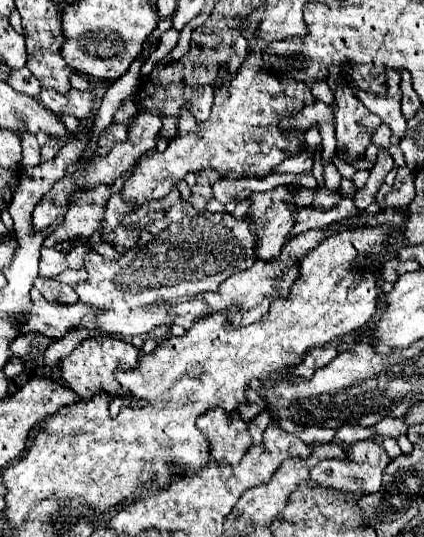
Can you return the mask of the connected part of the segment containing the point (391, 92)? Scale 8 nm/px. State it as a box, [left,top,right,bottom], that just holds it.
[357,87,407,137]

